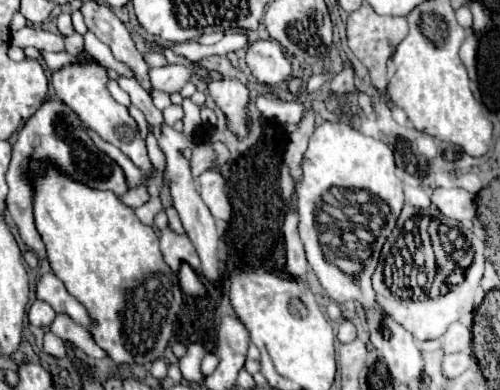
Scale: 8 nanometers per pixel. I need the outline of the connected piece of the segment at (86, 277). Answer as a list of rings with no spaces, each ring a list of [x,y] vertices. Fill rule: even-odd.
[[[28,157],[26,163],[24,163],[24,167],[26,167],[26,171],[30,173],[30,175],[28,175],[28,181],[30,181],[30,185],[32,185],[32,201],[34,201],[36,229],[38,229],[38,233],[42,235],[42,241],[46,243],[46,249],[48,249],[48,261],[50,261],[50,267],[52,267],[54,275],[66,285],[66,289],[70,291],[70,295],[74,295],[74,297],[88,309],[90,317],[96,321],[96,327],[90,329],[94,341],[96,341],[96,343],[98,343],[98,345],[100,345],[100,347],[102,347],[114,361],[118,361],[118,363],[130,363],[130,361],[134,361],[132,355],[126,353],[124,343],[122,343],[122,327],[118,327],[118,307],[122,307],[122,291],[126,291],[126,283],[134,283],[134,279],[138,279],[138,275],[146,275],[146,271],[166,271],[168,265],[166,265],[166,261],[164,261],[164,257],[162,257],[162,253],[160,253],[156,231],[154,231],[150,225],[142,225],[142,221],[136,217],[134,209],[126,207],[126,205],[124,205],[112,191],[92,189],[92,187],[88,187],[88,185],[80,183],[80,181],[74,181],[70,175],[62,173],[56,165],[48,163],[48,161],[42,161],[42,159],[32,159],[32,157]]]

